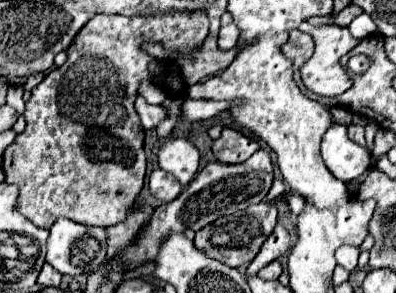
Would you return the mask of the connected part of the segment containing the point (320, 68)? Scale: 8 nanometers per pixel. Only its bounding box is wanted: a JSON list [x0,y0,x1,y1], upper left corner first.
[298,21,358,97]

